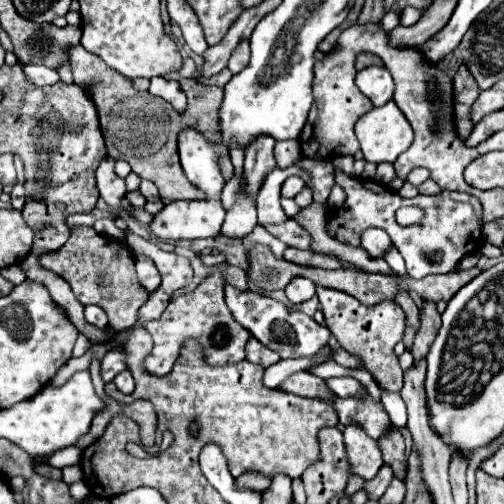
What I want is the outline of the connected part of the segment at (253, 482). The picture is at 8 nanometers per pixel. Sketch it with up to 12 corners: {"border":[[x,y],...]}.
{"border":[[248,471],[236,479],[236,485],[264,491],[272,477]]}

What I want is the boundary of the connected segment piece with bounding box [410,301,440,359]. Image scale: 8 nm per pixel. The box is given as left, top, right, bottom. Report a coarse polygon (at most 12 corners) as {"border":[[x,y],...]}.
{"border":[[436,303],[420,309],[420,329],[416,331],[412,355],[426,357],[436,331],[440,313]]}

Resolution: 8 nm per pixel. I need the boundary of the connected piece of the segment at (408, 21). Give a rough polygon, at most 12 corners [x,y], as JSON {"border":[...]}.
{"border":[[407,7],[401,17],[400,25],[409,27],[418,22],[422,12]]}

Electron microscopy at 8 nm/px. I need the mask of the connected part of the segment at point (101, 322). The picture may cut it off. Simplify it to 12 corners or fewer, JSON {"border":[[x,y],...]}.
{"border":[[86,305],[84,317],[94,327],[106,327],[108,317],[98,305]]}

